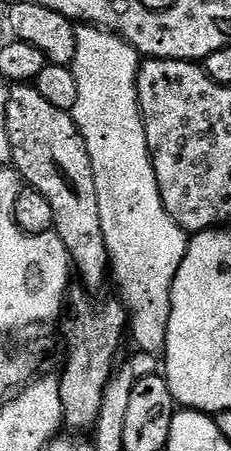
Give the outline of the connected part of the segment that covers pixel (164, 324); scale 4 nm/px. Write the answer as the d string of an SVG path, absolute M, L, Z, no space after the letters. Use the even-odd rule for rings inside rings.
M94 26L76 27L77 54L69 65L77 78L77 106L71 117L75 119L81 138L89 150L89 162L93 162L93 178L97 182L97 206L101 210L101 234L105 234L105 246L111 256L110 271L113 284L119 287L118 295L129 313L129 336L143 352L157 358L163 356L169 334L171 313L171 287L177 278L177 270L185 258L188 233L165 210L153 170L153 162L147 145L145 122L139 109L137 78L141 57L132 44L122 36L114 36Z

